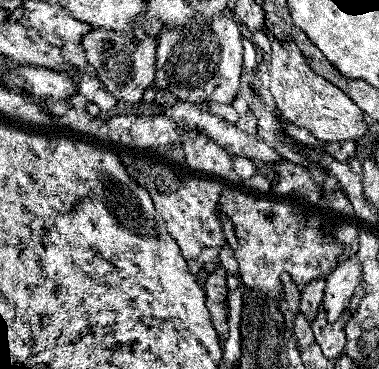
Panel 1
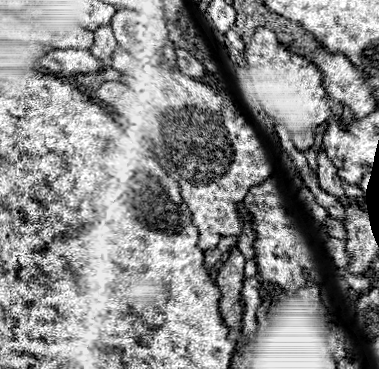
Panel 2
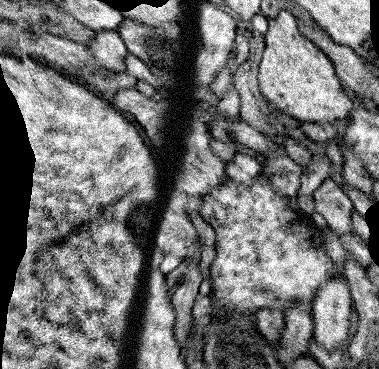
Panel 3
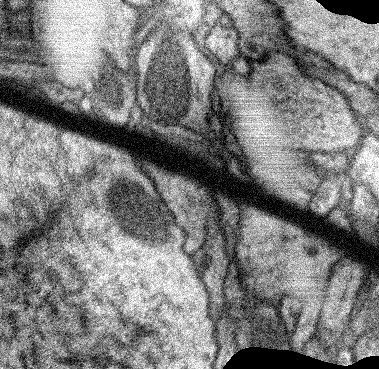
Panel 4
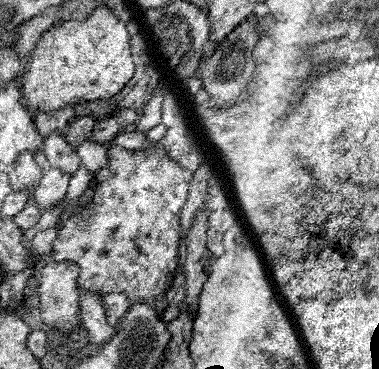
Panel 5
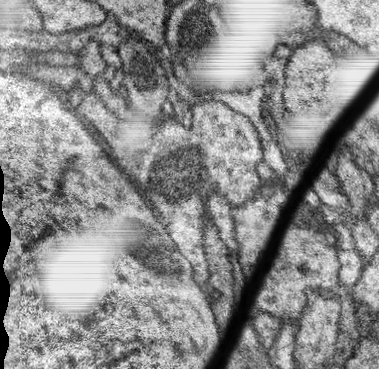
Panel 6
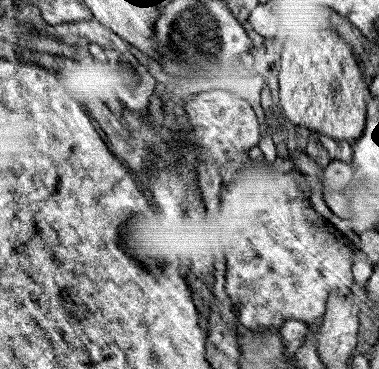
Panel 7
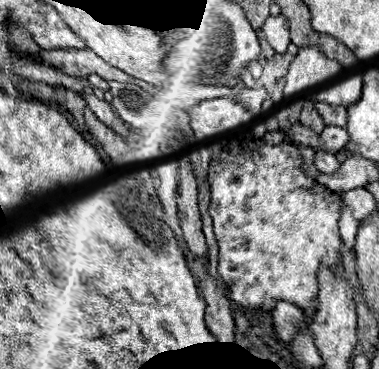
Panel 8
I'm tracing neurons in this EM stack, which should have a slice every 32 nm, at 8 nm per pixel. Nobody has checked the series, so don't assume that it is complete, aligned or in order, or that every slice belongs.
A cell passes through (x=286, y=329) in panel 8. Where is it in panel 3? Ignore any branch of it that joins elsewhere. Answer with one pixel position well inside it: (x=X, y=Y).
(x=271, y=320)

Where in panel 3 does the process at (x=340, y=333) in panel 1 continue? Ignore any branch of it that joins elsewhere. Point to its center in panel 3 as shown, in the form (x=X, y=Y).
(x=330, y=361)

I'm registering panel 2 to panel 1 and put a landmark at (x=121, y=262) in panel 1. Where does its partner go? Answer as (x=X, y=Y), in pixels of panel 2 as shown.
(x=124, y=259)

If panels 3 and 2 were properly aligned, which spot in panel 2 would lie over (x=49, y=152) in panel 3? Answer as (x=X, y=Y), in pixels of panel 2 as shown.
(x=19, y=139)

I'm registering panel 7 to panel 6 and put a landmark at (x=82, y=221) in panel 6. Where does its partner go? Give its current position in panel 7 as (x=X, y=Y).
(x=75, y=218)

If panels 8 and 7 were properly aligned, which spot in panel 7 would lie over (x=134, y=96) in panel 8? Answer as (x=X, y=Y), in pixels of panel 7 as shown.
(x=130, y=71)

